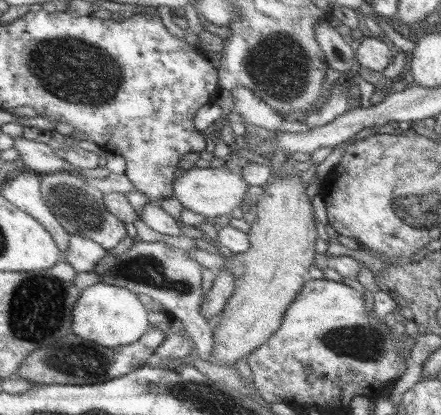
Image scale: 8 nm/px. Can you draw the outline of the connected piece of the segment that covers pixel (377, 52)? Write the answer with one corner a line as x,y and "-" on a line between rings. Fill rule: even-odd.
369,35
355,44
355,51
357,65
369,71
383,72
393,61
393,53
389,45

